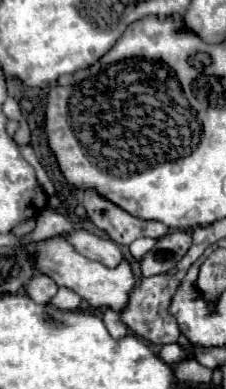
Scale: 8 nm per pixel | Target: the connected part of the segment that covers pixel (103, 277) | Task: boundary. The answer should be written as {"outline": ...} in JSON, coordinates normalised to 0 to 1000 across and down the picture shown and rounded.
{"outline":[[[226,609],[208,620],[128,625],[128,630],[102,630],[102,640],[164,656],[164,692],[181,702],[217,707],[252,733],[305,738],[332,753],[350,753],[403,789],[491,789],[518,805],[535,805],[562,789],[571,758],[597,738],[597,707],[562,666],[544,666],[518,686],[473,686],[376,656],[341,656],[341,645],[323,645],[323,635],[288,625],[288,614],[270,609]]]}

